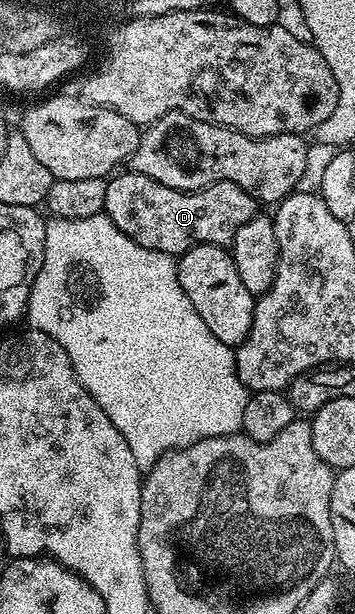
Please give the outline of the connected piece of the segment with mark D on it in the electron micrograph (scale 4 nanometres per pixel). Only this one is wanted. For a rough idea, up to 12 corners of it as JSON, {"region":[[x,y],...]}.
{"region":[[146,173],[106,181],[134,240],[181,255],[230,243],[256,216],[231,181],[168,187]]}

